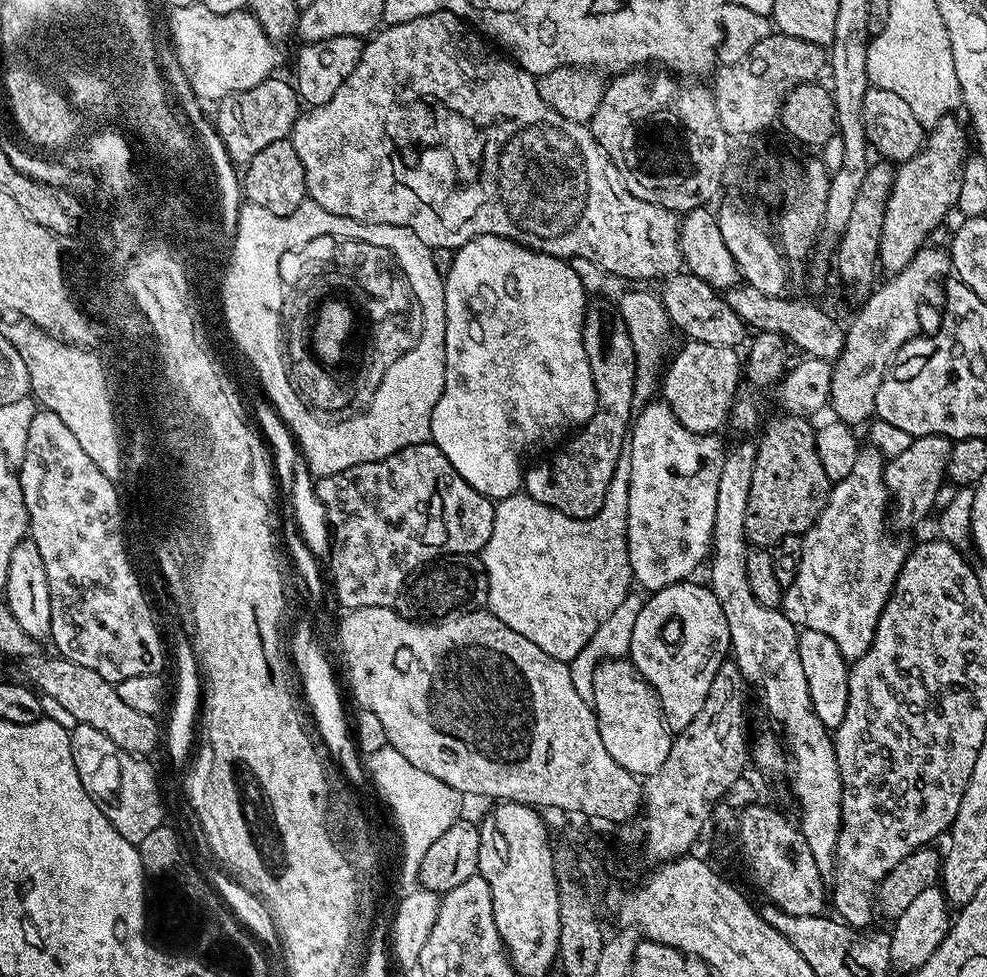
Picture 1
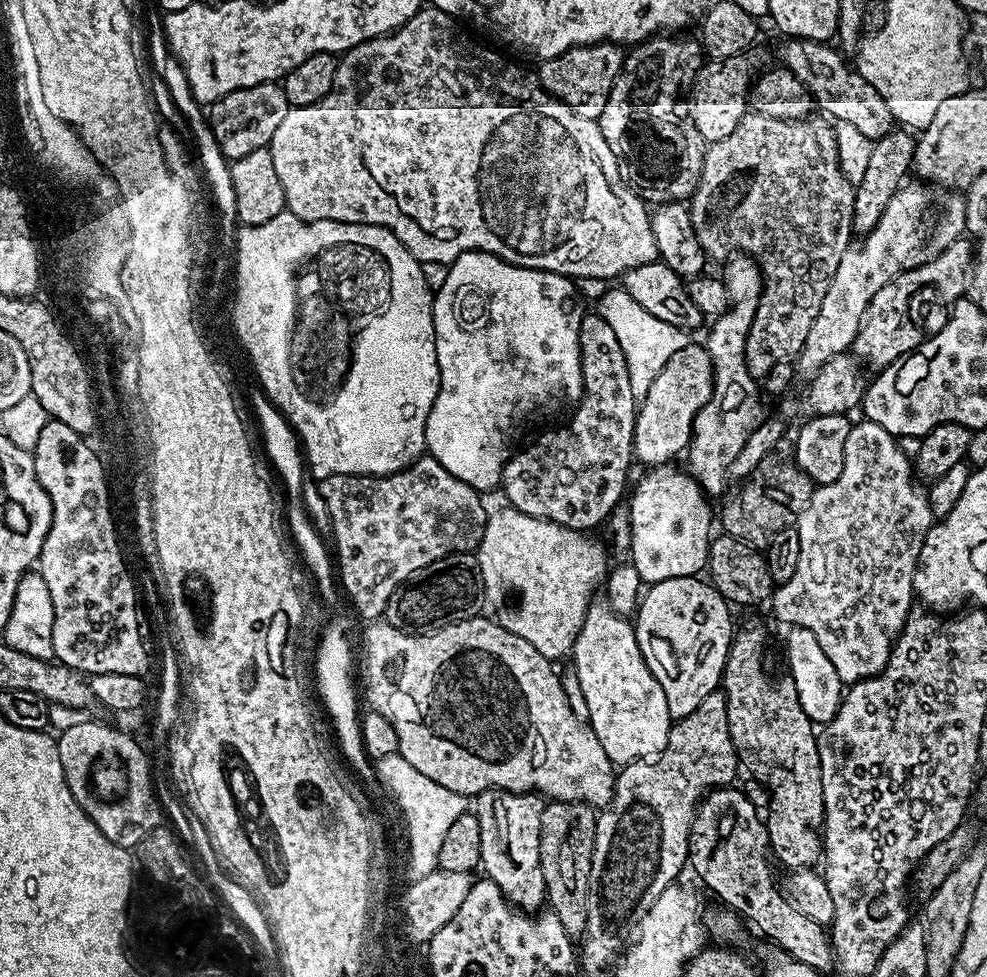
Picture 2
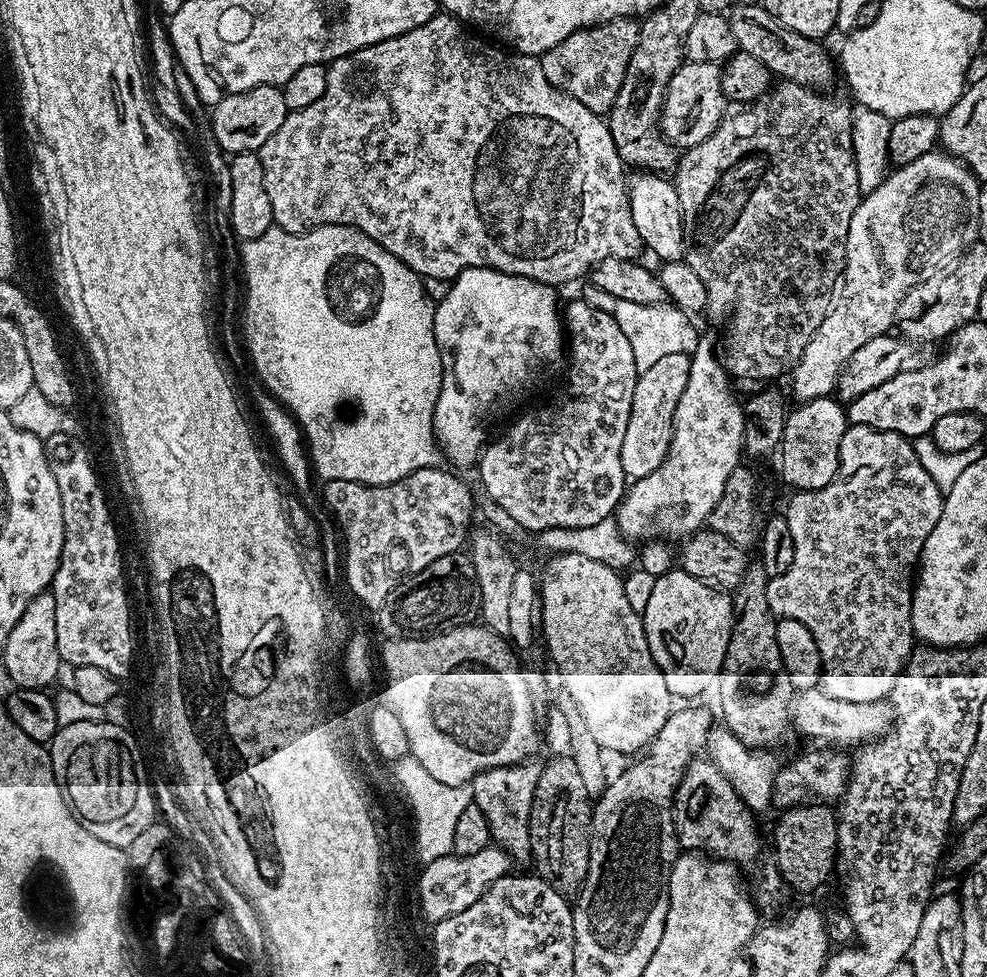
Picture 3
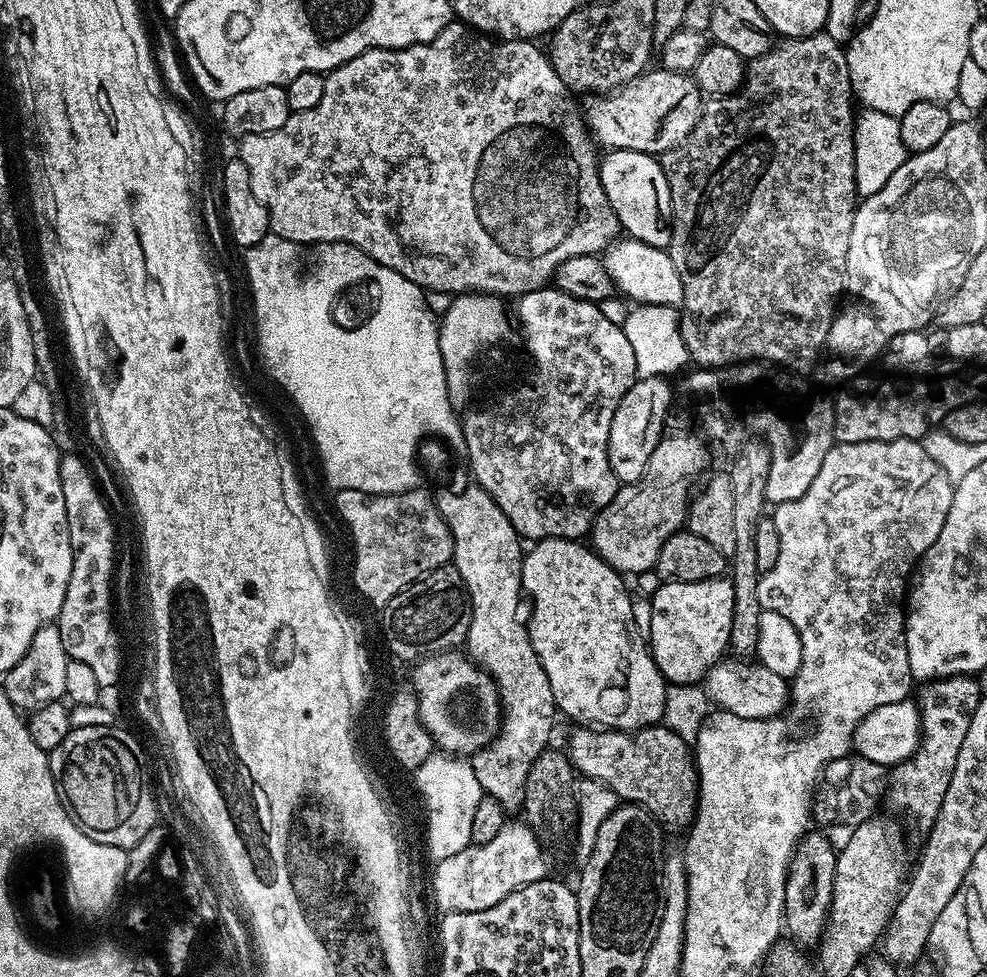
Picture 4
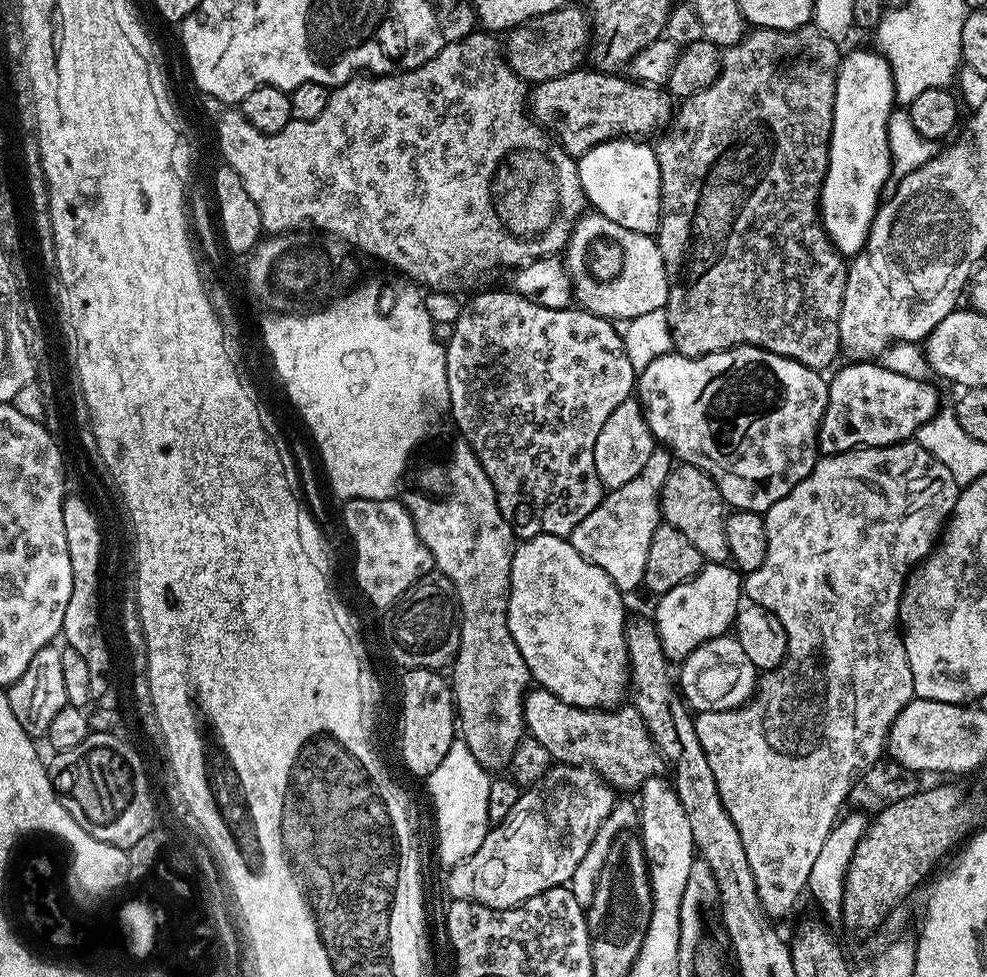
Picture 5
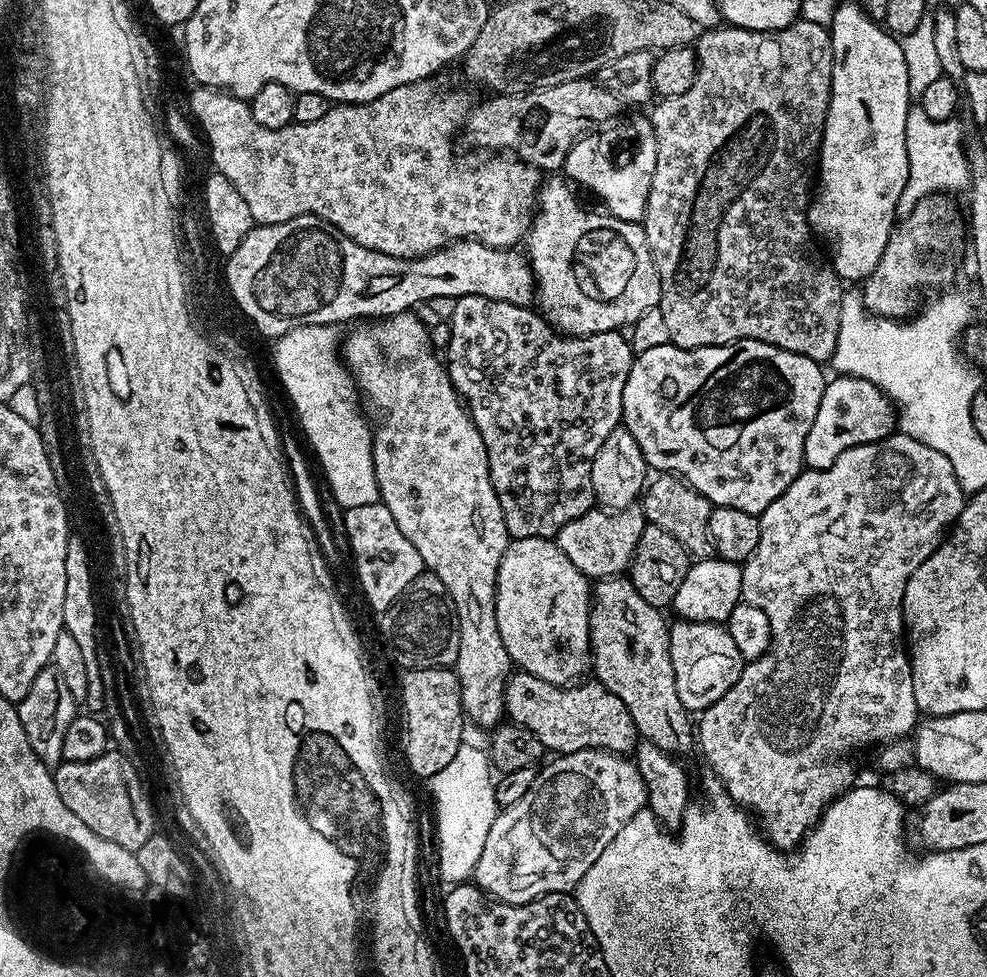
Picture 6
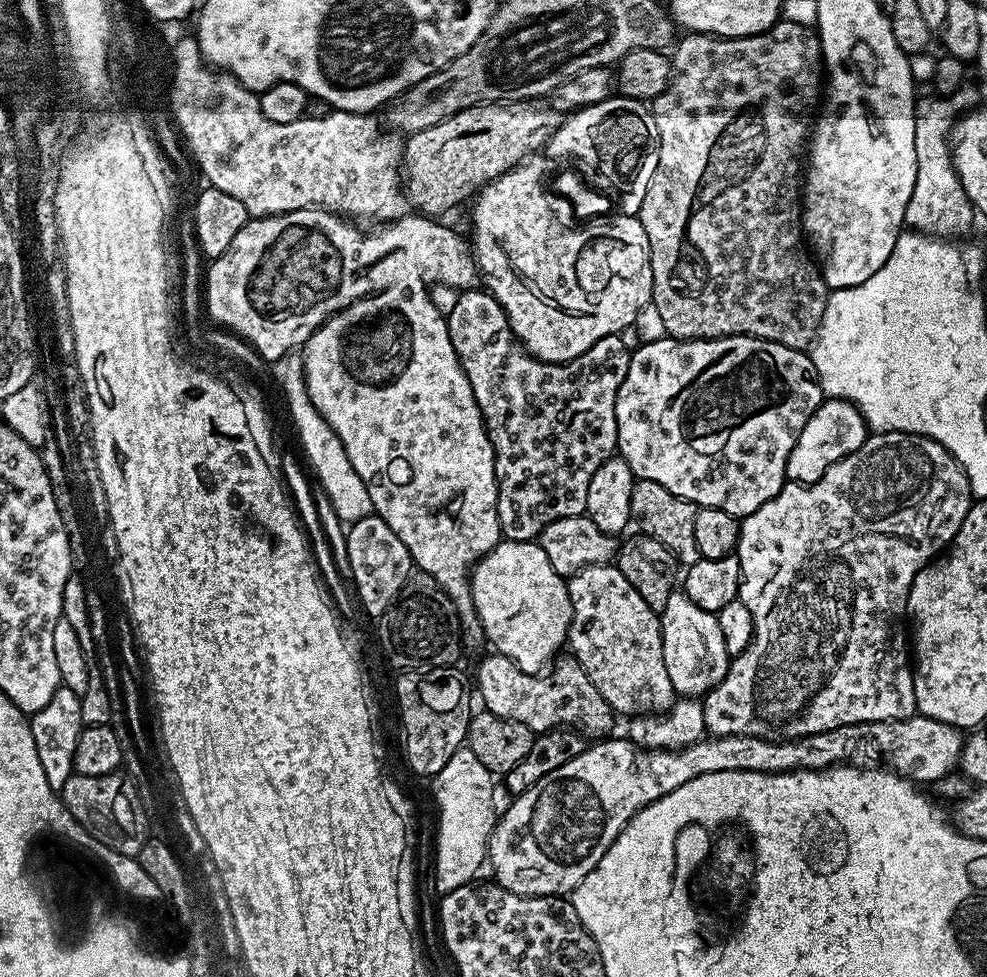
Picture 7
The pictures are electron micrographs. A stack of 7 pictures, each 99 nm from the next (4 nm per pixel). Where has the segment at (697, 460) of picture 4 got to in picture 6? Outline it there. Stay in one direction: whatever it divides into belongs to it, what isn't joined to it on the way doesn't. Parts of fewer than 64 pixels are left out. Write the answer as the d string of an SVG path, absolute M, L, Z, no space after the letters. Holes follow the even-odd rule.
M636 506L619 510L593 510L582 514L582 518L574 522L566 522L558 533L558 543L562 554L566 554L566 558L582 575L599 582L629 571L645 523L643 511Z

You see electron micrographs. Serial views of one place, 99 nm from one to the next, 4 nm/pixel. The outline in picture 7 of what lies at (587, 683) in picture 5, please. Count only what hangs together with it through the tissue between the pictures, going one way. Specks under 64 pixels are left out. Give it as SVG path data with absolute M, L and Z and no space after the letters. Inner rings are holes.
M501 539L499 544L476 561L470 573L470 583L476 616L484 631L483 639L489 640L499 655L510 658L523 672L543 673L557 659L556 651L565 647L572 621L568 581L556 573L554 566L550 566L546 550L542 550L540 543L530 540Z

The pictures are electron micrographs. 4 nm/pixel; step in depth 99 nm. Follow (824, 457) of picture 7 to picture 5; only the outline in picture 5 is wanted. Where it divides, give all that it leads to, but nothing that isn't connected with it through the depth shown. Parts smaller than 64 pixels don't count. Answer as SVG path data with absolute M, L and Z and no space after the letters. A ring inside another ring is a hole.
M880 362L848 363L852 364L845 368L837 367L836 377L828 380L828 405L820 423L818 441L819 451L825 456L837 456L839 452L849 452L855 448L885 448L891 444L911 441L916 431L931 420L941 407L939 398L930 389L920 388L919 379L901 379L895 372L887 371Z

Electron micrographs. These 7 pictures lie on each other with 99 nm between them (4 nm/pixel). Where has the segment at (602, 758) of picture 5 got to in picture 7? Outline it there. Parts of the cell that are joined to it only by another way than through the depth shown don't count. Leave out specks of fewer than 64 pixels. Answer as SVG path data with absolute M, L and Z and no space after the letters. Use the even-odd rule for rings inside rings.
M491 655L476 668L476 688L487 711L507 720L522 722L534 734L543 734L561 726L571 726L588 738L604 738L611 733L608 731L612 728L613 710L606 698L594 690L594 682L590 682L586 670L582 670L575 658L557 659L547 675L537 678L523 672L510 658Z

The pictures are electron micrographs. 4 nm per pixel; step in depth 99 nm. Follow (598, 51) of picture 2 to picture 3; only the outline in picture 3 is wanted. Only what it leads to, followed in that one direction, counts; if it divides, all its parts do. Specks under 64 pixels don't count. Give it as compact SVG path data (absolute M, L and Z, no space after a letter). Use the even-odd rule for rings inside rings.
M632 18L595 24L592 28L583 28L570 34L570 38L558 42L558 46L539 57L540 69L542 74L546 74L546 82L582 102L586 110L607 114L614 106L614 98L618 98L618 90L622 90L626 66L630 66L630 54L634 54L639 37L640 25Z

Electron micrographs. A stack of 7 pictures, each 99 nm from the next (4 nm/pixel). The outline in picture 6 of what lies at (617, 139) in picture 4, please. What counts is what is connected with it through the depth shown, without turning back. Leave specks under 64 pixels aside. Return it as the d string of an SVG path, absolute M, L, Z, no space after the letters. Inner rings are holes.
M592 78L535 88L533 92L513 96L489 97L469 111L462 125L465 142L472 148L492 148L488 150L496 154L515 154L548 174L563 169L571 148L583 136L615 121L622 109L622 101Z

